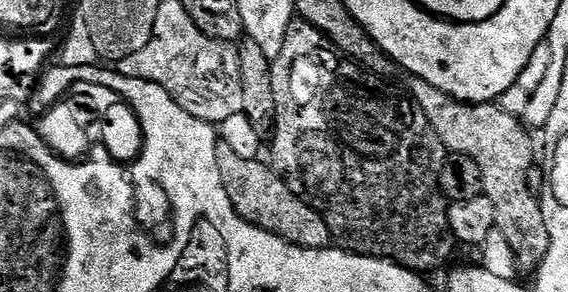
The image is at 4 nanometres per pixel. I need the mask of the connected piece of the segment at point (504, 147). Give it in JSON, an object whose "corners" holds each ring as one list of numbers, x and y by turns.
{"corners":[[409,76,406,79,404,91,408,93,414,104,423,114,427,114,427,122,431,122,431,130,437,136,438,145,446,148,446,153,457,153,474,159,482,170,482,186,484,195,495,206,495,218,497,219,496,231,507,238,507,246,517,259,517,267,522,273,536,273,538,266,543,262,547,254,549,239,547,238,547,226,543,223,543,210,541,201,536,195,529,193,529,171,533,168,533,140,524,123,518,117,504,113,495,102,487,104,465,104,461,100,453,100,443,90,435,90,427,82,423,82,417,76]]}

